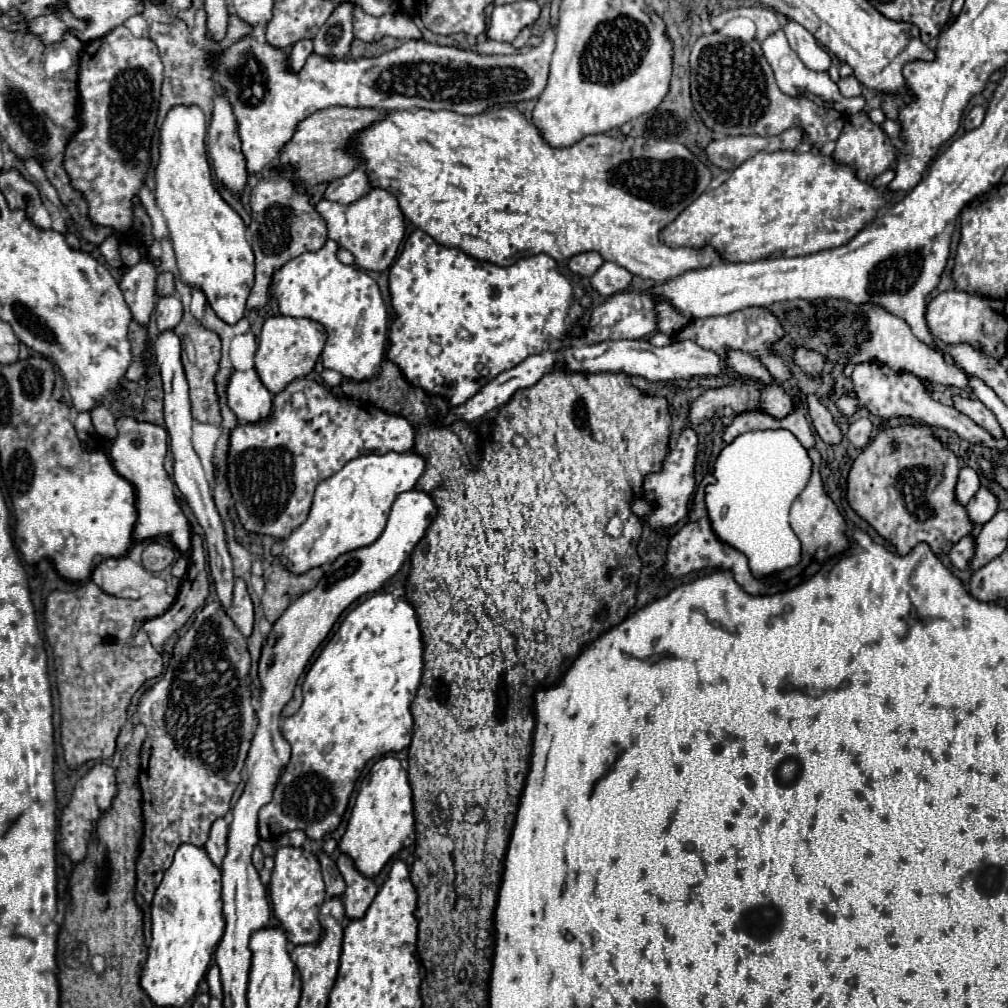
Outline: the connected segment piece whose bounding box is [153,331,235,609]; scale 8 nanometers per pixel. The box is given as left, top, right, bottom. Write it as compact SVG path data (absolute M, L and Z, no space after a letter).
M163 331L157 341L155 341L155 357L157 357L157 365L161 369L161 377L163 377L163 389L165 389L165 427L169 431L169 445L175 457L175 483L179 487L179 491L183 493L183 497L187 499L191 511L195 513L199 525L205 531L205 539L207 539L207 551L209 551L209 569L215 581L215 591L219 595L221 605L227 609L231 605L233 599L233 565L231 565L231 557L225 545L225 533L223 533L223 521L215 509L213 503L213 495L211 495L211 487L205 479L201 461L193 449L191 443L191 425L193 425L193 417L191 417L191 403L189 403L189 387L187 387L187 379L183 373L183 365L181 365L181 341L173 331Z

